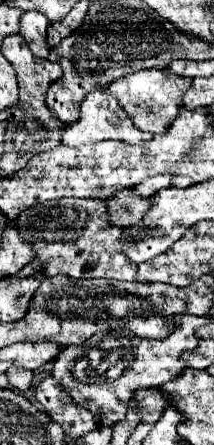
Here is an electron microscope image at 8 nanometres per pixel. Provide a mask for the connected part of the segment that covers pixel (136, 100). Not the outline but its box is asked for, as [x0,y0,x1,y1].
[106,69,192,133]

